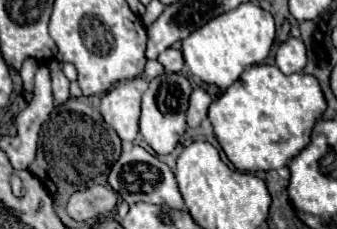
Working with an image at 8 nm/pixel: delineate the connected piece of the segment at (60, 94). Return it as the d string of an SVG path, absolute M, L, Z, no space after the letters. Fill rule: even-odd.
M50 61L50 71L52 71L52 93L56 103L66 103L70 99L70 81L64 77L60 63L58 61Z

